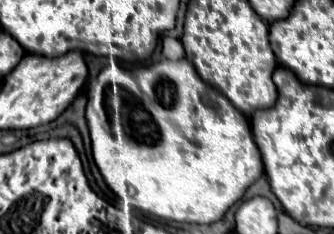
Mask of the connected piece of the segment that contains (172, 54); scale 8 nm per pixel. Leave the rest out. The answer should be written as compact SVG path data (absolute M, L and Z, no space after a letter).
M164 37L162 43L164 43L162 45L162 53L164 53L166 59L176 61L176 59L184 57L184 47L182 47L182 43L176 37Z

